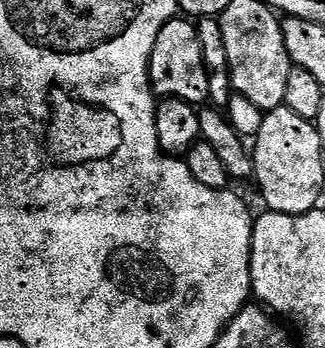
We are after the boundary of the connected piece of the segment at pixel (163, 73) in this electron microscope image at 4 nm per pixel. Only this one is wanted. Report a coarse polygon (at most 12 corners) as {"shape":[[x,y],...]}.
{"shape":[[199,27],[157,32],[149,72],[160,99],[210,99]]}

